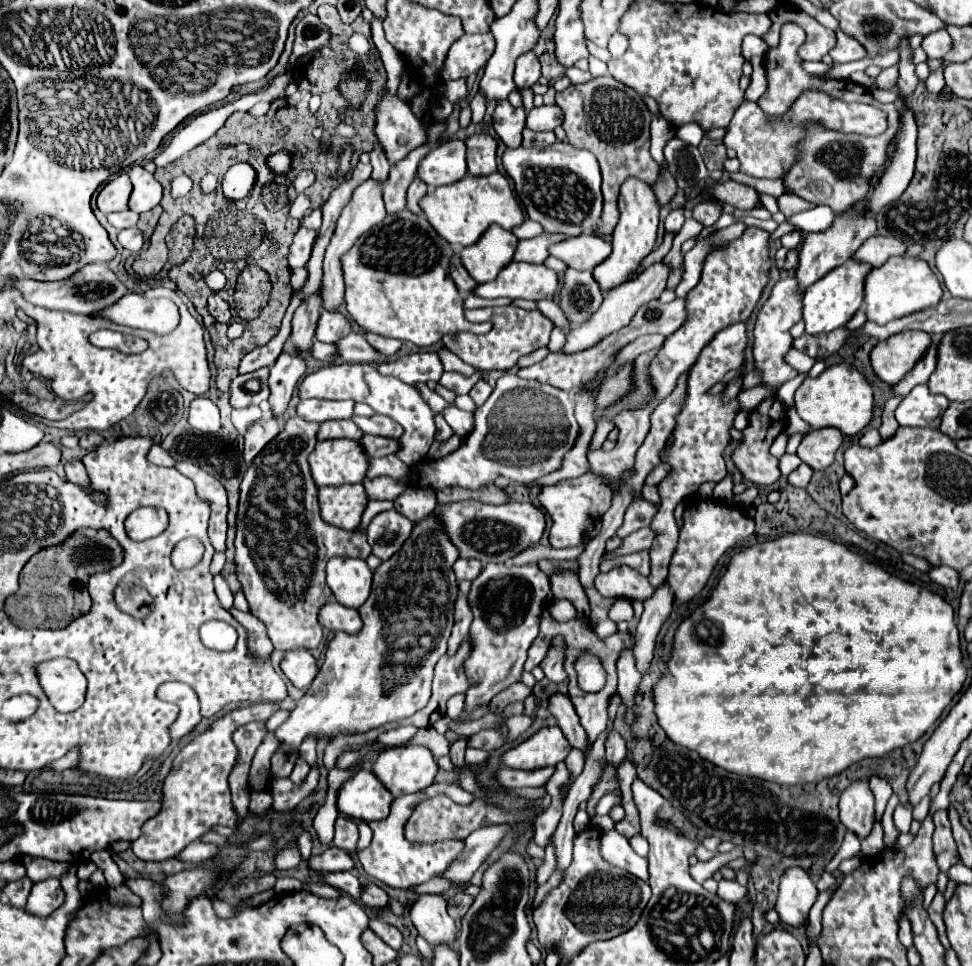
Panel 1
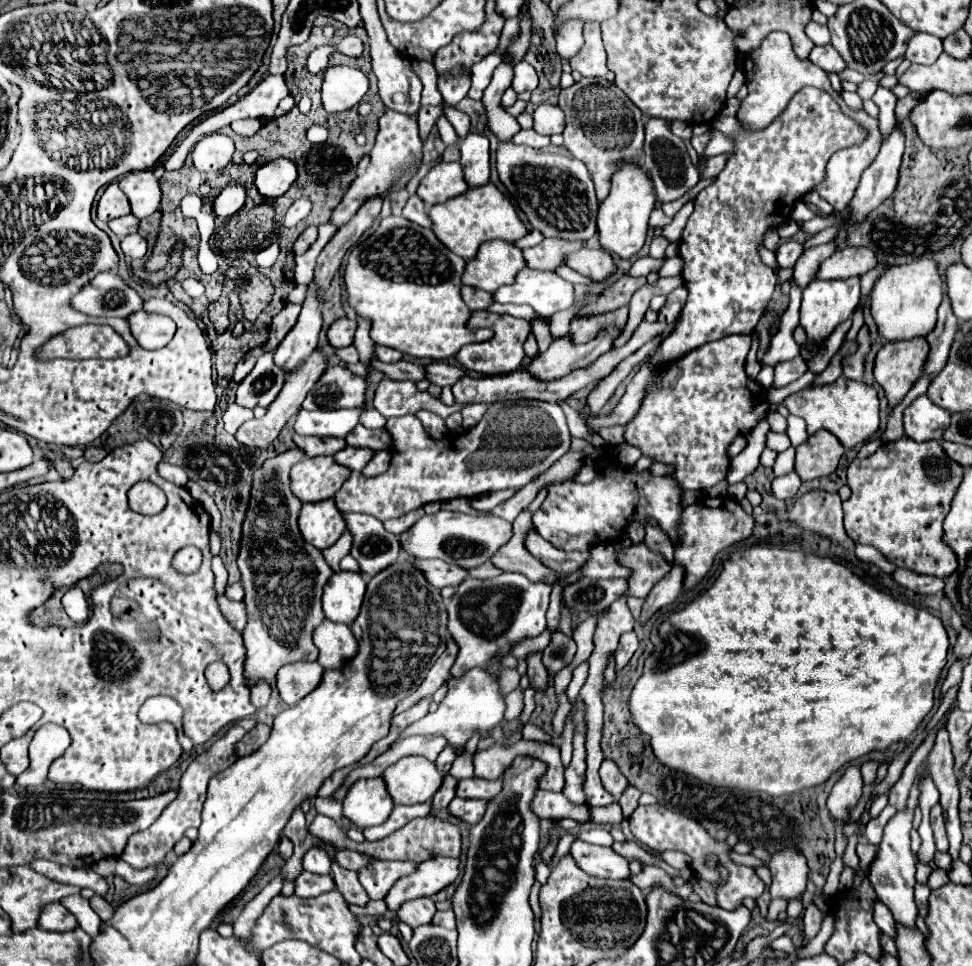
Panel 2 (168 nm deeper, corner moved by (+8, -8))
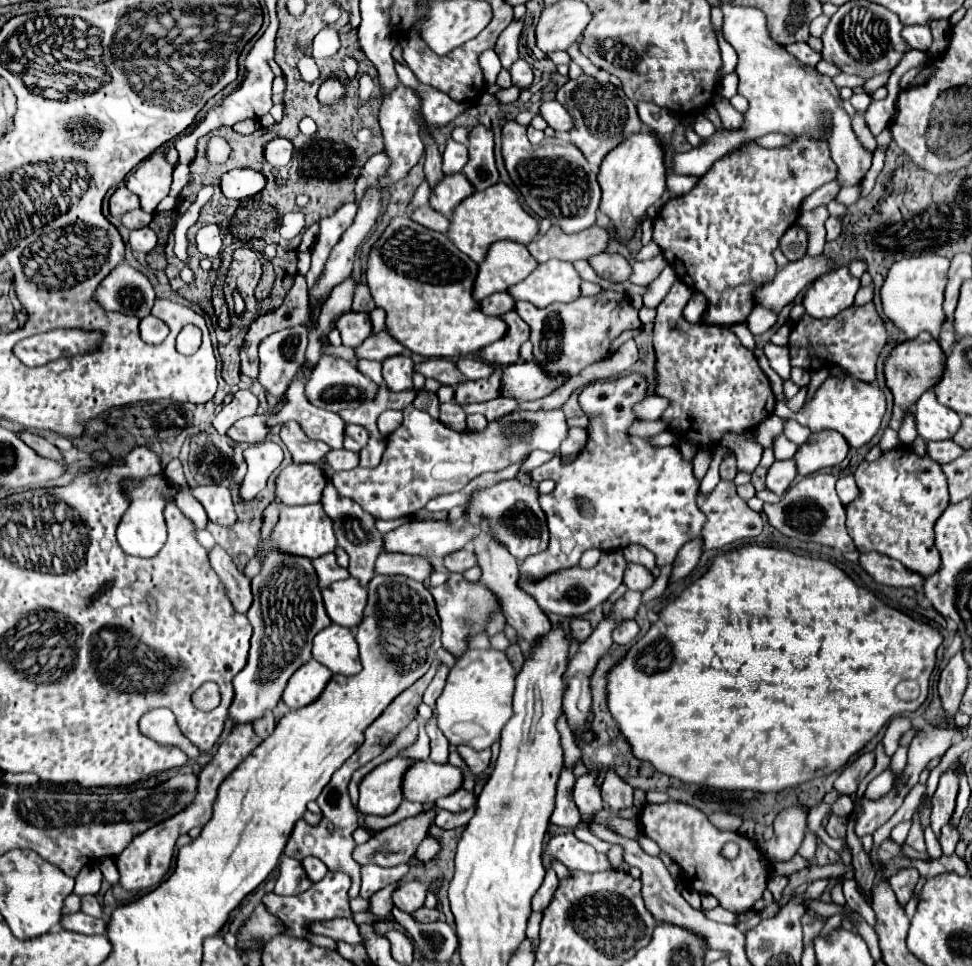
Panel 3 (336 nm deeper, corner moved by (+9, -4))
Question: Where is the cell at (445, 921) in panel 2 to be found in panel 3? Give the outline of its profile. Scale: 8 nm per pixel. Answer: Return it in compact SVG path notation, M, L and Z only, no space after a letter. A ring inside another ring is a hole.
M421 908L421 910L417 910L417 914L413 914L413 916L417 916L415 920L421 920L421 922L429 922L429 920L445 920L445 916L443 916L441 910L431 910L431 908Z

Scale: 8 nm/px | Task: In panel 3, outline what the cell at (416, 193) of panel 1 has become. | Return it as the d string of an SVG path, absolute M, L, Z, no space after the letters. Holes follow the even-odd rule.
M419 206L411 212L411 220L415 220L417 224L429 228L429 230L437 230L437 232L447 232L449 228L449 220L445 216L441 216L437 210L433 210L431 206Z

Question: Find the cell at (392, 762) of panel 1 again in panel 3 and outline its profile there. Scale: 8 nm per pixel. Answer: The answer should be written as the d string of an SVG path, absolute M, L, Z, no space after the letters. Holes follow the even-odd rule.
M431 760L413 762L403 776L403 798L421 804L435 804L437 798L455 792L463 782L457 766L435 764Z

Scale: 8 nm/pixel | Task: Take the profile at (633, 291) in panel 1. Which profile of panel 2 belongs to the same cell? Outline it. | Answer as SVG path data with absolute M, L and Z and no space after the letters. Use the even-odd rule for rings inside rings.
M622 330L602 332L602 336L598 336L598 340L592 340L590 344L582 344L578 348L574 348L574 344L566 344L566 340L556 340L550 344L550 348L546 352L542 352L542 356L534 358L526 366L526 372L530 372L540 382L552 382L552 380L564 378L566 374L570 374L578 368L586 368L598 356L608 352L620 332Z

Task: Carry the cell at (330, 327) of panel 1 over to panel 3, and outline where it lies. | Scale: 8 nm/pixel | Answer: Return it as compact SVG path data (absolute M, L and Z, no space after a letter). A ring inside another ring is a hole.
M347 312L335 326L341 332L343 344L351 348L359 346L371 334L371 318L365 312Z

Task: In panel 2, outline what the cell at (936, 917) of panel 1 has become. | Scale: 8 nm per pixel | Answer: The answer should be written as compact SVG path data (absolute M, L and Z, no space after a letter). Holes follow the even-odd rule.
M916 884L916 888L914 888L914 902L916 902L918 912L922 916L926 916L926 900L928 900L928 896L930 896L930 888L926 884Z

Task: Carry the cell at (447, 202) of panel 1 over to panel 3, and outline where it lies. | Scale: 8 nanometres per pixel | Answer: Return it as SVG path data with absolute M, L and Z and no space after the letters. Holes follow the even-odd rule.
M503 182L487 188L485 192L473 192L463 204L457 204L453 216L449 218L449 238L461 252L465 252L473 262L481 262L487 254L487 248L497 240L515 240L521 244L529 244L539 230L539 222L529 216L519 204L517 194Z

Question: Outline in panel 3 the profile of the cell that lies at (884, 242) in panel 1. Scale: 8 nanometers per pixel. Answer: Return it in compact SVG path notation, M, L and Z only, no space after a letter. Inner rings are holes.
M825 254L813 256L813 258L805 256L801 260L789 262L783 270L777 272L777 276L769 284L761 286L755 292L755 302L779 312L783 306L793 302L801 290L813 284L817 276L823 276L833 268L837 268L835 262Z

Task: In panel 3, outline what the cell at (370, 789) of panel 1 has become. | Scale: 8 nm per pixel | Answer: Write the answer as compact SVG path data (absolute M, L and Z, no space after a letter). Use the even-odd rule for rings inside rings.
M391 758L373 768L373 772L359 784L357 810L363 816L389 816L403 800L401 776L409 764L411 760Z

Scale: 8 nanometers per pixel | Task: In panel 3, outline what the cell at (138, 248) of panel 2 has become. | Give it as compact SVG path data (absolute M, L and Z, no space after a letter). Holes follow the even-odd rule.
M141 228L141 230L133 230L129 234L129 246L131 250L139 250L139 252L149 252L153 246L157 244L157 236L151 228Z

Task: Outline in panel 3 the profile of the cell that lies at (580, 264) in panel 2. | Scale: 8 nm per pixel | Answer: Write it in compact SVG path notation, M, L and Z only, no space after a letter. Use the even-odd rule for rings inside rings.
M601 252L597 256L587 258L587 262L597 272L597 276L601 276L605 280L611 280L611 282L623 282L631 274L631 266L629 266L629 262L621 254Z

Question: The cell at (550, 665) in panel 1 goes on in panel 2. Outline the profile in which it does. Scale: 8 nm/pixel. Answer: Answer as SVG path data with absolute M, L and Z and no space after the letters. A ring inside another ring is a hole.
M556 632L552 636L552 642L544 648L544 664L546 664L548 672L558 672L572 662L574 654L576 654L574 638L566 636L562 632Z

